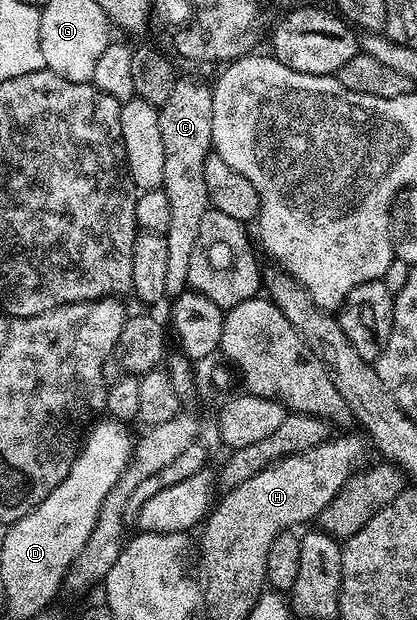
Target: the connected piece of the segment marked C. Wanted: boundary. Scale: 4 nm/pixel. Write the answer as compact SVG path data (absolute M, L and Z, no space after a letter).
M177 78L173 91L170 92L166 105L159 107L158 129L162 129L162 153L166 153L166 169L164 170L163 189L166 197L170 197L170 225L163 232L168 249L168 264L166 268L166 296L175 297L188 287L190 273L190 253L194 249L194 240L198 238L198 225L202 222L202 213L210 210L208 194L206 193L206 177L204 166L206 157L213 150L212 145L212 87L199 83L196 79Z

